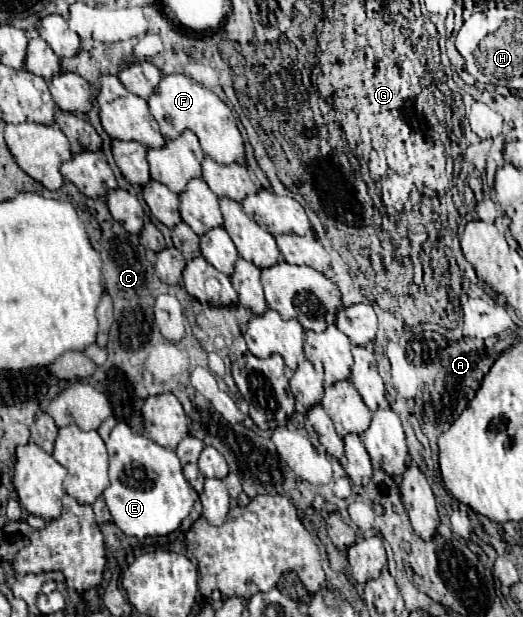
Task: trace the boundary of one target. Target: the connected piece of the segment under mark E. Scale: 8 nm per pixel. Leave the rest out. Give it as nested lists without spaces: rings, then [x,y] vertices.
[[[118,422],[106,442],[108,452],[116,452],[118,460],[110,462],[110,486],[104,490],[106,506],[114,524],[126,534],[136,538],[168,536],[176,532],[182,520],[192,512],[198,494],[186,480],[182,464],[172,448],[158,446],[154,440],[136,434],[126,422]]]

